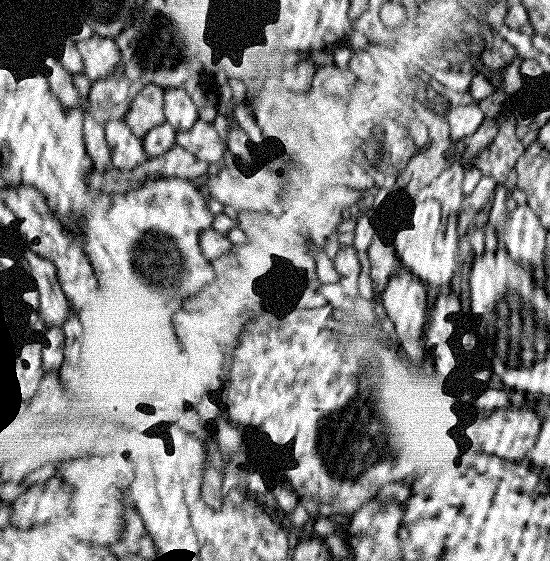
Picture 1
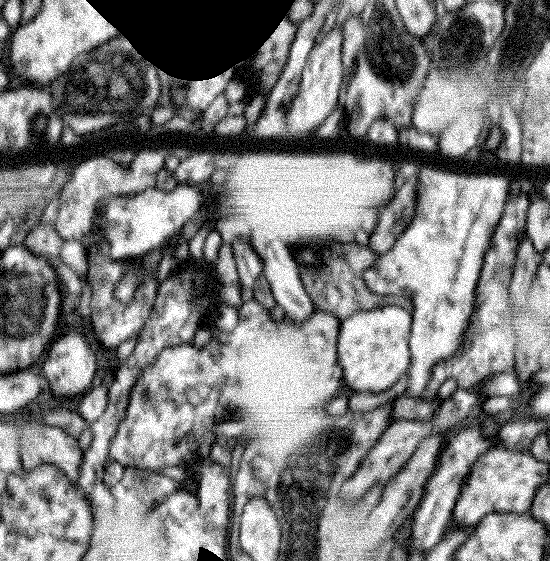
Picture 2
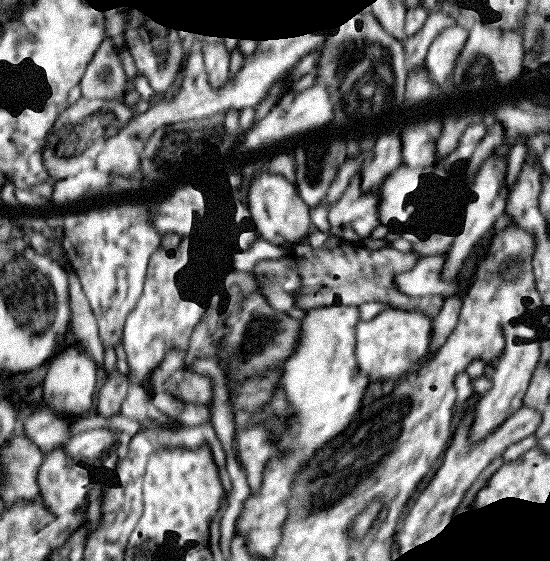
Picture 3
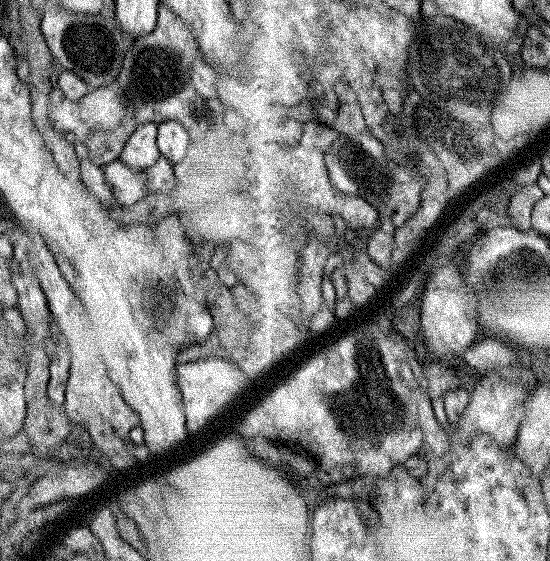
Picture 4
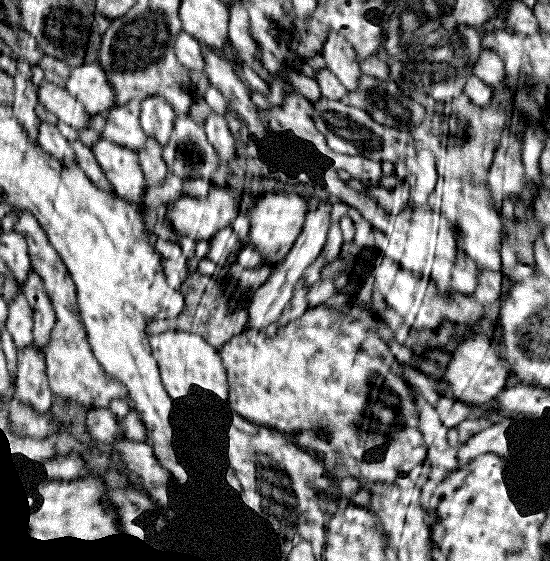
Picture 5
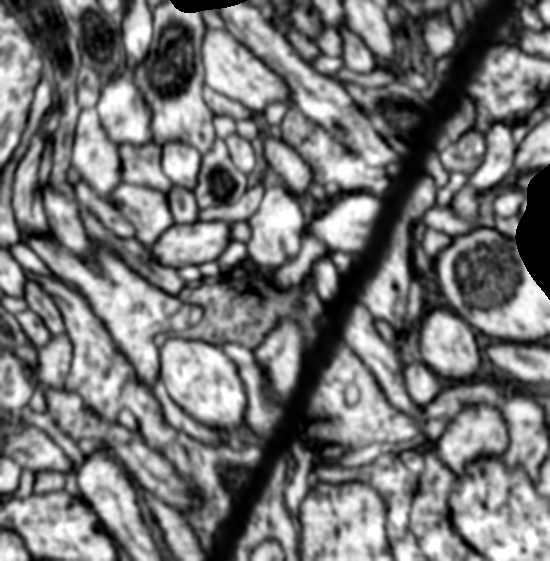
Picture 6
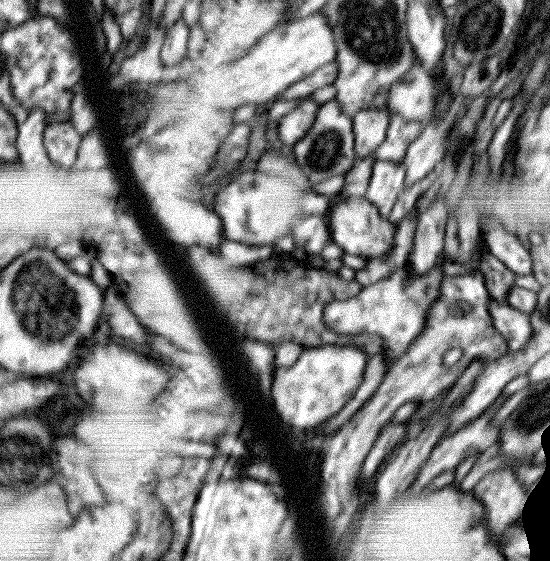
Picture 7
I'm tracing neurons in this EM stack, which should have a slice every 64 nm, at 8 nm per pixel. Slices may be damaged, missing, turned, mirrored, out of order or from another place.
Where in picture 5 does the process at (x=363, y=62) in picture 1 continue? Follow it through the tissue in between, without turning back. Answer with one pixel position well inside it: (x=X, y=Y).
(x=332, y=89)

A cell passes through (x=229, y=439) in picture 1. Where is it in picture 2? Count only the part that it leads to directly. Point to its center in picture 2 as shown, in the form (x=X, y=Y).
(x=359, y=402)

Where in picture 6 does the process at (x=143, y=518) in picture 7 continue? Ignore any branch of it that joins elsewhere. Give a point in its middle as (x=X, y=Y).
(x=443, y=549)

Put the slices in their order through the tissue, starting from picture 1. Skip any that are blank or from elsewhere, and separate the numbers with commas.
1, 4, 5, 2, 6, 7, 3

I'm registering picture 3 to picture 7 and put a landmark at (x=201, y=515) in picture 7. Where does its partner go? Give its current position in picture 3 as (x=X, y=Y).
(x=152, y=493)

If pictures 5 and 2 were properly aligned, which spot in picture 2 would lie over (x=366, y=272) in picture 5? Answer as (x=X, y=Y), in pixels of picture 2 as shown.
(x=188, y=299)

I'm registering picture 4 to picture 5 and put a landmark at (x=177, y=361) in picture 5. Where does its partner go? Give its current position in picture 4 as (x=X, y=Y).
(x=205, y=390)

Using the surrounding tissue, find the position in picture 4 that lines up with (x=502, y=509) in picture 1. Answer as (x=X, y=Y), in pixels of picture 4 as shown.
(x=494, y=506)

